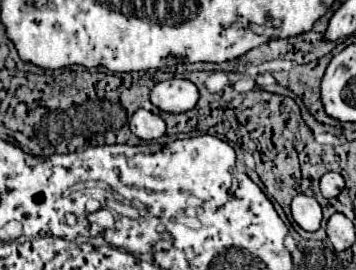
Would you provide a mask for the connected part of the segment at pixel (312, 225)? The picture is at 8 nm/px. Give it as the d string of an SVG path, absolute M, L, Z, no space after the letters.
M297 195L291 201L291 213L295 223L305 229L305 231L317 231L321 225L321 205L317 203L315 197L307 197L307 195Z

